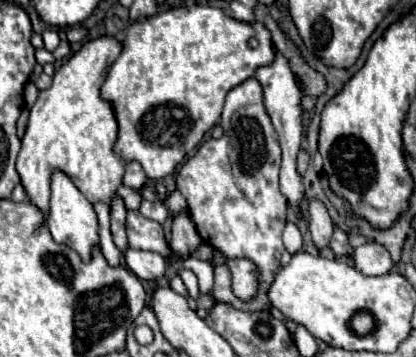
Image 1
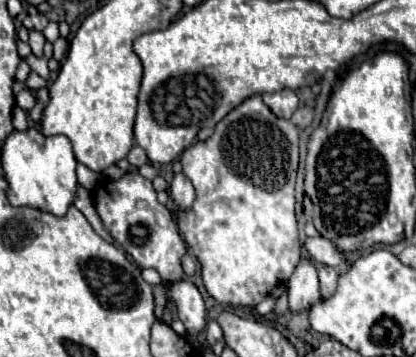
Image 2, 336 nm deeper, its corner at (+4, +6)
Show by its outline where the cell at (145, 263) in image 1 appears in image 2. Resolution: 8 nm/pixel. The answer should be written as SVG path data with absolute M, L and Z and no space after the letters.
M191 280L169 284L171 302L177 306L177 316L191 336L199 336L207 324L207 308L197 286Z

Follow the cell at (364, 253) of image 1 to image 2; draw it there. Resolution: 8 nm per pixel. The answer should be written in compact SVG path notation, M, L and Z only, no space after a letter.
M323 236L305 238L303 248L311 256L311 260L317 262L317 264L337 268L337 266L341 266L345 262L343 260L343 254L339 254L339 250L335 250L335 246L331 246L331 242L327 242Z

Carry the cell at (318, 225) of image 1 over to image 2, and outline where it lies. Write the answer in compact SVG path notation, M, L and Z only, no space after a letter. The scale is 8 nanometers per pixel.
M319 266L319 282L321 282L321 298L329 298L333 296L335 288L337 288L337 274L331 266Z

